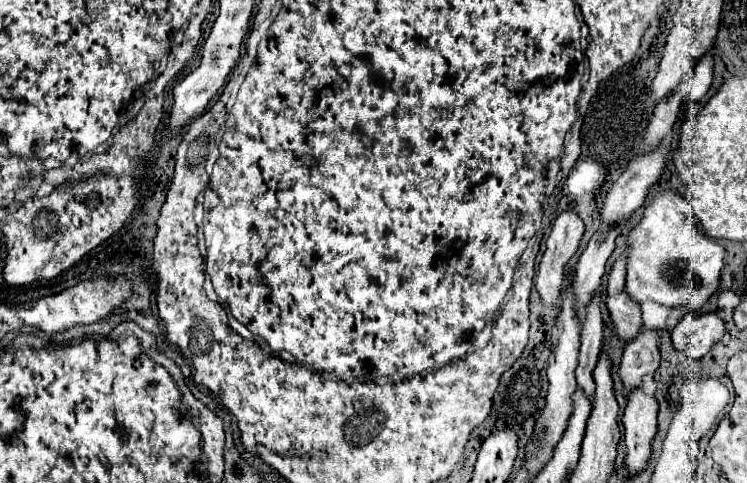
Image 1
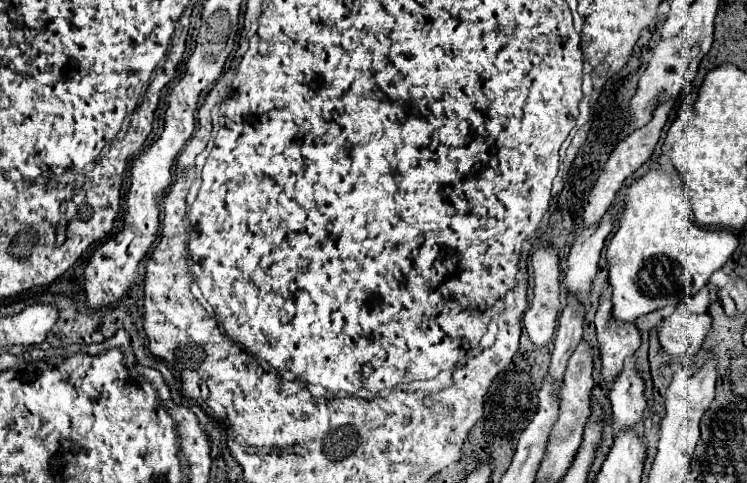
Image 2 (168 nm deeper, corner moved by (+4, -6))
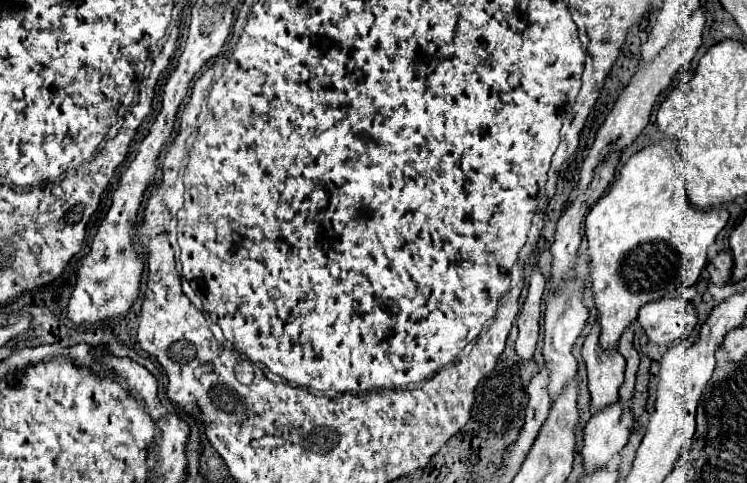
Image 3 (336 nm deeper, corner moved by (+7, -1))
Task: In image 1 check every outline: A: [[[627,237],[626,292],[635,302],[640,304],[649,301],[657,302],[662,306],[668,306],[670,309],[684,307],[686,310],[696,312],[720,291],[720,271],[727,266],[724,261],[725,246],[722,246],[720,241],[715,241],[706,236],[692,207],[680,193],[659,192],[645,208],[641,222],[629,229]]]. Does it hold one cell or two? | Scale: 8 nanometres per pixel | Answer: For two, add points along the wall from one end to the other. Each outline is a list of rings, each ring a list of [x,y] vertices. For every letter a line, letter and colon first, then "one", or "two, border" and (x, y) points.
A: one

